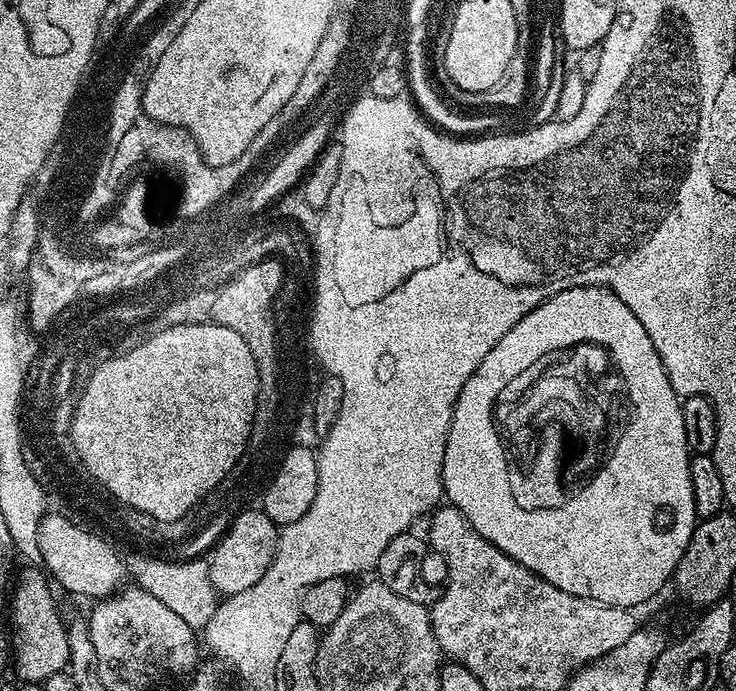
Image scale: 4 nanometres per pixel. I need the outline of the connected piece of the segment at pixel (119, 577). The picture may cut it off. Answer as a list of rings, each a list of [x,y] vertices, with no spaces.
[[[49,511],[45,515],[36,531],[34,543],[40,551],[39,563],[46,569],[47,575],[57,585],[60,583],[66,591],[73,592],[76,596],[103,598],[113,595],[125,583],[126,578],[120,571],[116,557],[112,555],[111,544],[107,539],[103,535],[95,536],[94,533],[79,528],[74,521],[67,520],[56,512]]]

